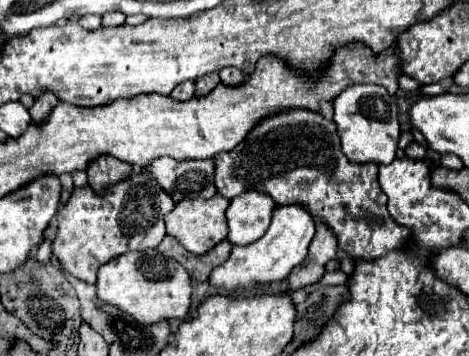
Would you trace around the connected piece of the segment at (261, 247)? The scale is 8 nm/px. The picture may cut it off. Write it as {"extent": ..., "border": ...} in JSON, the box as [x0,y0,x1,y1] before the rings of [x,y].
{"extent":[208,204,316,290],"border":[[[298,204],[276,206],[274,216],[272,216],[272,224],[266,230],[266,234],[260,240],[256,240],[244,248],[234,246],[230,258],[222,266],[212,270],[208,281],[214,286],[226,286],[228,290],[234,290],[238,286],[250,288],[258,282],[282,280],[298,264],[304,262],[304,258],[308,254],[308,246],[314,238],[314,230],[316,230],[316,222],[314,222],[310,210],[306,210],[306,206],[298,206]]]}

